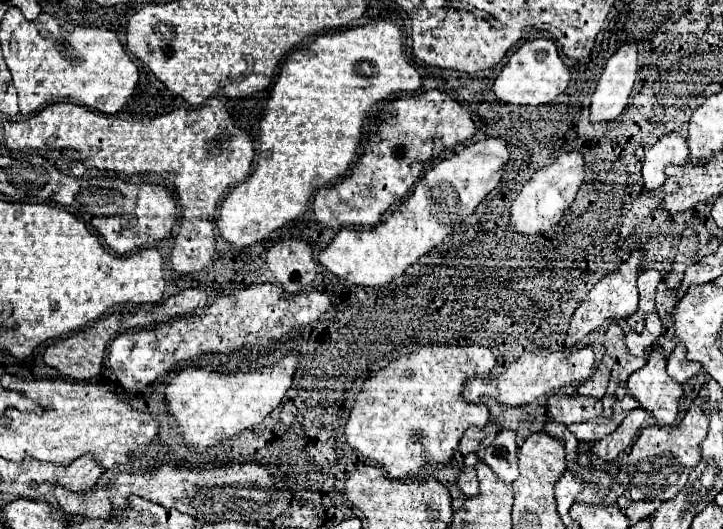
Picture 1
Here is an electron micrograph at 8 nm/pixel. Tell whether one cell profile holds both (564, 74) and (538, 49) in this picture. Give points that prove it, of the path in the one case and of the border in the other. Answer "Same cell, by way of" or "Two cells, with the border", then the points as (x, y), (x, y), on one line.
Same cell, by way of (558, 68), (553, 51)

